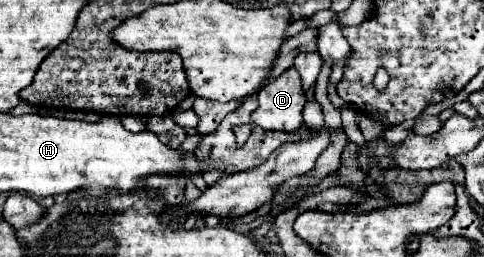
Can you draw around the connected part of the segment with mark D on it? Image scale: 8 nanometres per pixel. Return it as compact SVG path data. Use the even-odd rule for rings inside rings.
M289 68L279 78L267 82L257 92L257 102L259 108L253 114L257 126L283 132L297 130L303 124L303 106L307 102L299 72Z

